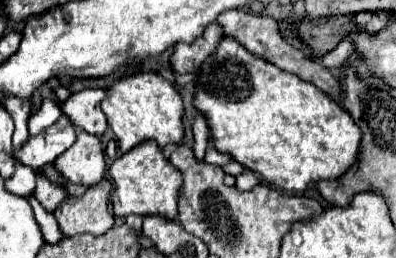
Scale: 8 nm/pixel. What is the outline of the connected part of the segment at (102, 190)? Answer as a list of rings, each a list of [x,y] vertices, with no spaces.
[[[109,179],[99,181],[97,185],[89,187],[85,195],[71,197],[71,201],[63,201],[55,209],[55,219],[63,235],[73,237],[81,233],[103,235],[107,229],[113,227],[113,211],[109,209],[113,185]]]

